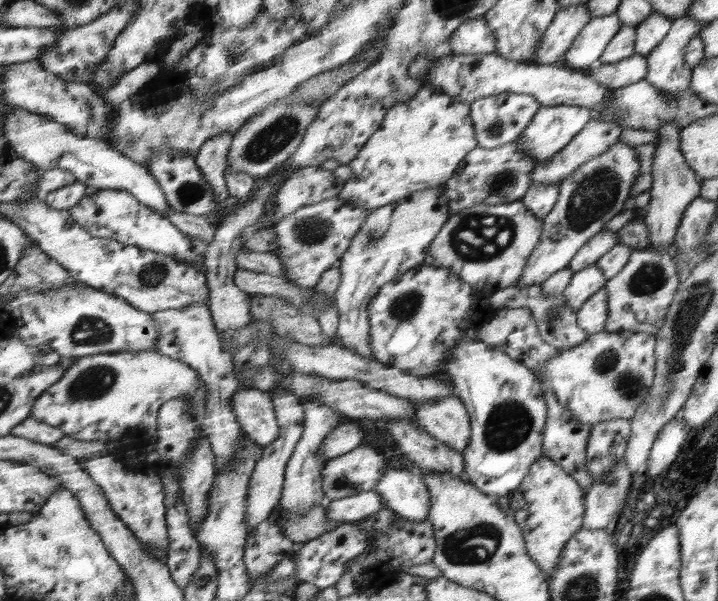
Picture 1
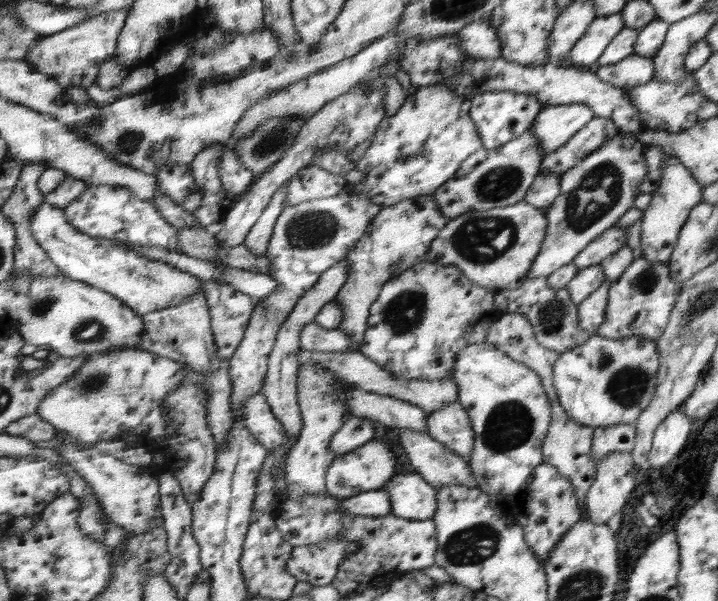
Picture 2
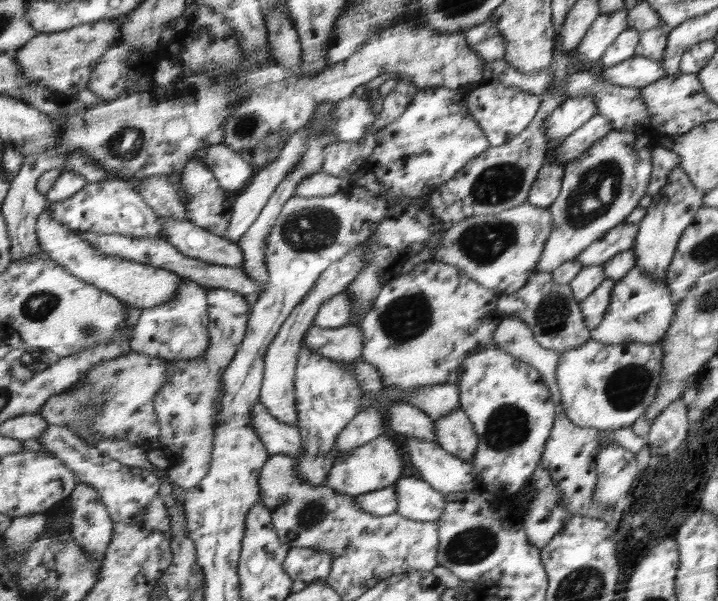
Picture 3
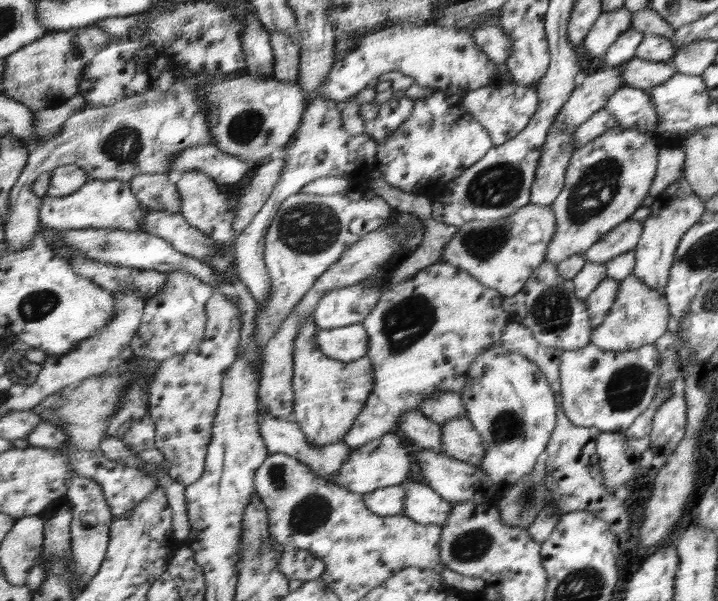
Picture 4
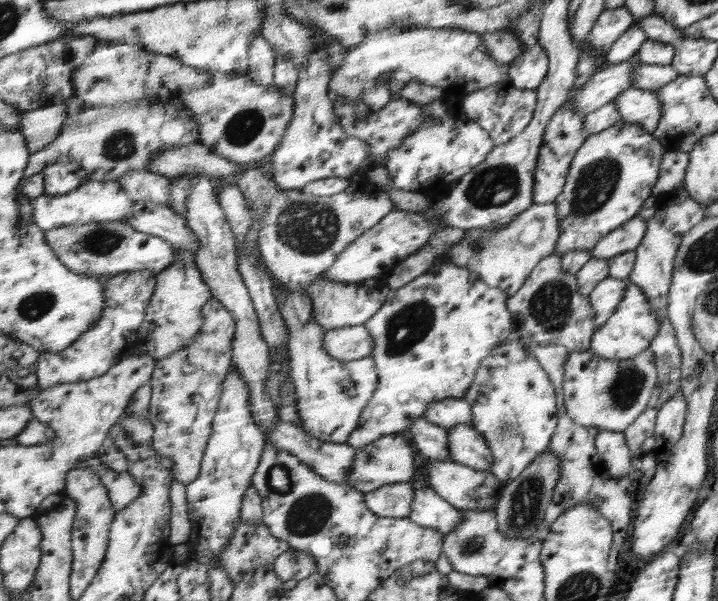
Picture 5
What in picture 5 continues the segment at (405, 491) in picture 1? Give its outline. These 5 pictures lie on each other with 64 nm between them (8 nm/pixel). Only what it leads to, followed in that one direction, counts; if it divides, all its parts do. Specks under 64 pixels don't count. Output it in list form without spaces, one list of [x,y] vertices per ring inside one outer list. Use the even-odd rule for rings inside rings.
[[[424,487],[415,492],[409,518],[412,522],[419,523],[420,526],[431,526],[444,535],[461,524],[463,515],[434,489]]]

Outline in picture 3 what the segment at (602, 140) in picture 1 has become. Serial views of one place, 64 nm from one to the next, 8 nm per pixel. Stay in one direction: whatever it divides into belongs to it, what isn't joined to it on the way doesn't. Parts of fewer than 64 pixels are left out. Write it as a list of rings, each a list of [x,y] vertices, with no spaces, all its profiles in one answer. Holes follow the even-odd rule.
[[[597,111],[588,122],[582,124],[580,128],[574,130],[570,136],[561,141],[553,159],[560,161],[565,166],[568,161],[588,150],[588,147],[600,140],[600,137],[614,130],[612,120]]]

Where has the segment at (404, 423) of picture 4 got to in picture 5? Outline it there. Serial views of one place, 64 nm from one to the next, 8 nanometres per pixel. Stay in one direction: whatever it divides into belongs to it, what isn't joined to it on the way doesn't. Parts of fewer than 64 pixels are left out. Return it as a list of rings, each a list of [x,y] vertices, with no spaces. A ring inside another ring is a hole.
[[[421,417],[416,419],[409,432],[417,444],[418,458],[451,460],[451,453],[448,448],[448,431],[446,429]]]

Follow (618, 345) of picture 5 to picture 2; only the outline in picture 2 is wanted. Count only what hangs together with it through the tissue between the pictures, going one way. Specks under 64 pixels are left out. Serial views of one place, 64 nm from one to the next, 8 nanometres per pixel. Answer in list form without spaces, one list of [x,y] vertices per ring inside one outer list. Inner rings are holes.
[[[637,253],[627,270],[616,281],[610,282],[608,290],[605,322],[594,333],[604,338],[620,339],[644,336],[656,343],[668,325],[681,286],[670,279],[668,262],[649,262],[645,256]]]

